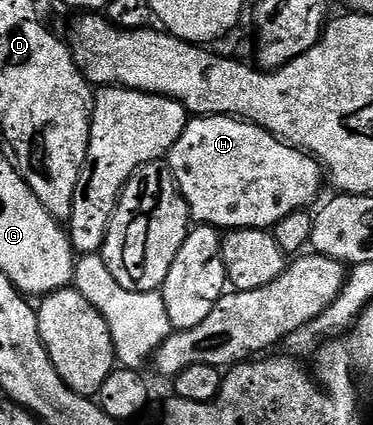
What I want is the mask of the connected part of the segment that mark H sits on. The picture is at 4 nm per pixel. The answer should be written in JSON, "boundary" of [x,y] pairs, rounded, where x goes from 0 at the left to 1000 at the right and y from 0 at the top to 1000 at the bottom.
{"boundary":[[[531,273],[509,280],[507,292],[491,306],[480,334],[453,355],[448,369],[453,395],[469,409],[475,435],[485,449],[485,461],[501,475],[507,506],[528,527],[563,527],[584,541],[622,541],[630,536],[708,536],[729,541],[759,513],[775,504],[791,504],[831,487],[828,478],[861,452],[861,414],[866,424],[866,398],[847,376],[823,358],[810,358],[804,348],[769,339],[743,320],[732,320],[716,306],[697,301],[692,292],[673,292],[665,282],[641,282],[622,273]]]}

